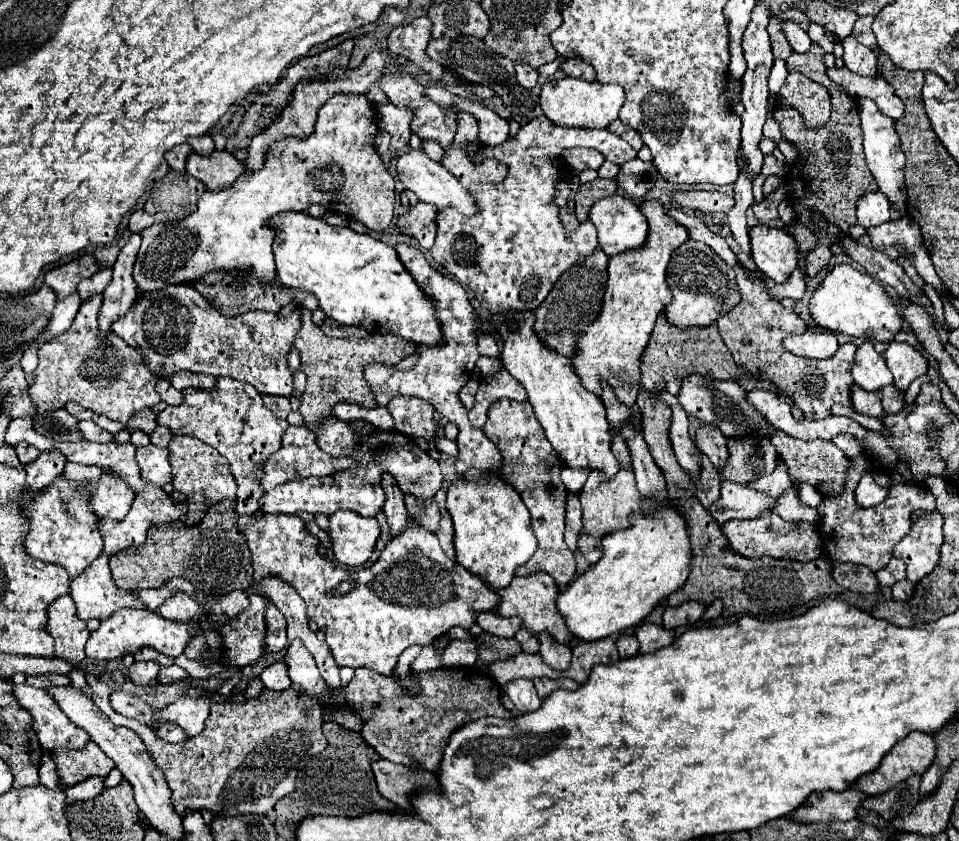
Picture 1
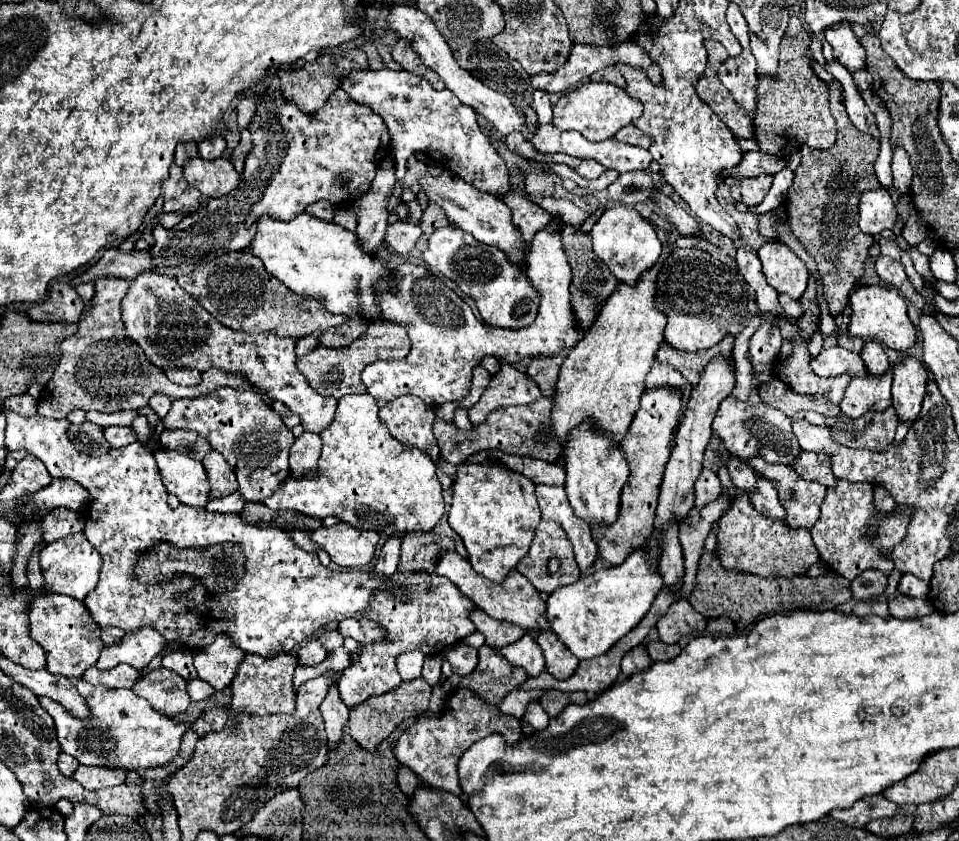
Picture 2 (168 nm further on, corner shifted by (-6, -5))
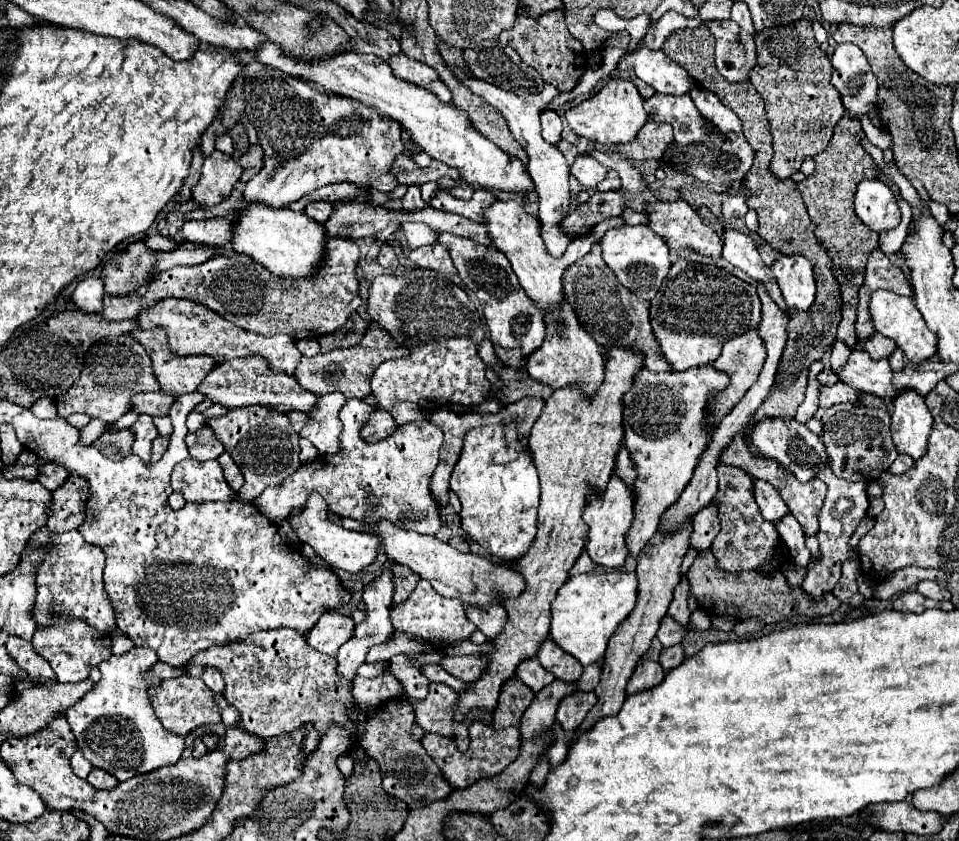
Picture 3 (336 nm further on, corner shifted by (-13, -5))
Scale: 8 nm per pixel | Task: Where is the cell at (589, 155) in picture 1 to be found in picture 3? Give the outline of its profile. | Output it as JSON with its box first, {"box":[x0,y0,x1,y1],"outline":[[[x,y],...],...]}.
{"box":[570,155,606,187],"outline":[[[576,155],[574,165],[570,167],[570,173],[584,185],[584,187],[596,187],[598,181],[606,177],[606,167],[602,167],[594,157],[590,155]]]}

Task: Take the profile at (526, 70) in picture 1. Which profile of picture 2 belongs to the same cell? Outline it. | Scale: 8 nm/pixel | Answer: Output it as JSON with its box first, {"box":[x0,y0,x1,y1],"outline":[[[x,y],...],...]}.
{"box":[531,91,553,125],"outline":[[[535,91],[535,97],[533,97],[531,107],[533,107],[535,113],[537,113],[537,125],[551,123],[551,119],[553,119],[553,109],[551,109],[549,95],[547,95],[547,93],[543,93],[543,91]]]}

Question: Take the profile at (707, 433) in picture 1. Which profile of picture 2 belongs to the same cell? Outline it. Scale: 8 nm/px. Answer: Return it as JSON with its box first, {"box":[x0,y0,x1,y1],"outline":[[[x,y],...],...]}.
{"box":[727,459,757,491],"outline":[[[727,459],[727,469],[731,473],[731,481],[735,487],[743,489],[743,491],[755,491],[757,489],[757,477],[753,473],[753,469],[741,461],[741,459]]]}

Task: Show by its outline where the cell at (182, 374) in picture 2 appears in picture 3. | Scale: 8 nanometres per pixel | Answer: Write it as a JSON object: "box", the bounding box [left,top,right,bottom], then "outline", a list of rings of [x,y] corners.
{"box":[134,329,216,395],"outline":[[[158,329],[150,331],[134,331],[134,337],[146,347],[152,367],[156,373],[156,379],[162,385],[164,393],[170,395],[184,395],[196,391],[196,387],[202,383],[202,379],[210,373],[210,369],[216,365],[212,357],[178,357],[170,351],[166,333]]]}

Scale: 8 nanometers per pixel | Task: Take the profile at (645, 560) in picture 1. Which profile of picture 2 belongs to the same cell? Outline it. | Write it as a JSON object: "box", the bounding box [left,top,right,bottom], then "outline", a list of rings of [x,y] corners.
{"box":[547,549,663,659],"outline":[[[643,549],[631,553],[631,557],[627,557],[627,561],[623,561],[619,567],[609,567],[609,569],[601,569],[595,571],[591,575],[585,575],[581,579],[577,579],[571,585],[563,585],[559,589],[555,589],[549,599],[547,599],[547,621],[551,631],[571,649],[571,653],[577,659],[595,659],[603,653],[607,653],[621,637],[625,637],[625,633],[629,633],[647,613],[647,609],[651,607],[655,595],[661,591],[663,587],[663,579],[659,577],[657,567],[651,569],[651,565],[647,565],[647,561],[643,561]]]}

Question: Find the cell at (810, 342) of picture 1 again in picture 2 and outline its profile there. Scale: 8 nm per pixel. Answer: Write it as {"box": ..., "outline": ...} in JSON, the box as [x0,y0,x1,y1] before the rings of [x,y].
{"box":[811,345,867,379],"outline":[[[837,345],[831,349],[823,349],[819,353],[819,357],[811,361],[811,369],[819,377],[839,377],[839,375],[847,373],[853,379],[857,375],[867,375],[865,363],[859,357],[859,353],[841,349]]]}

